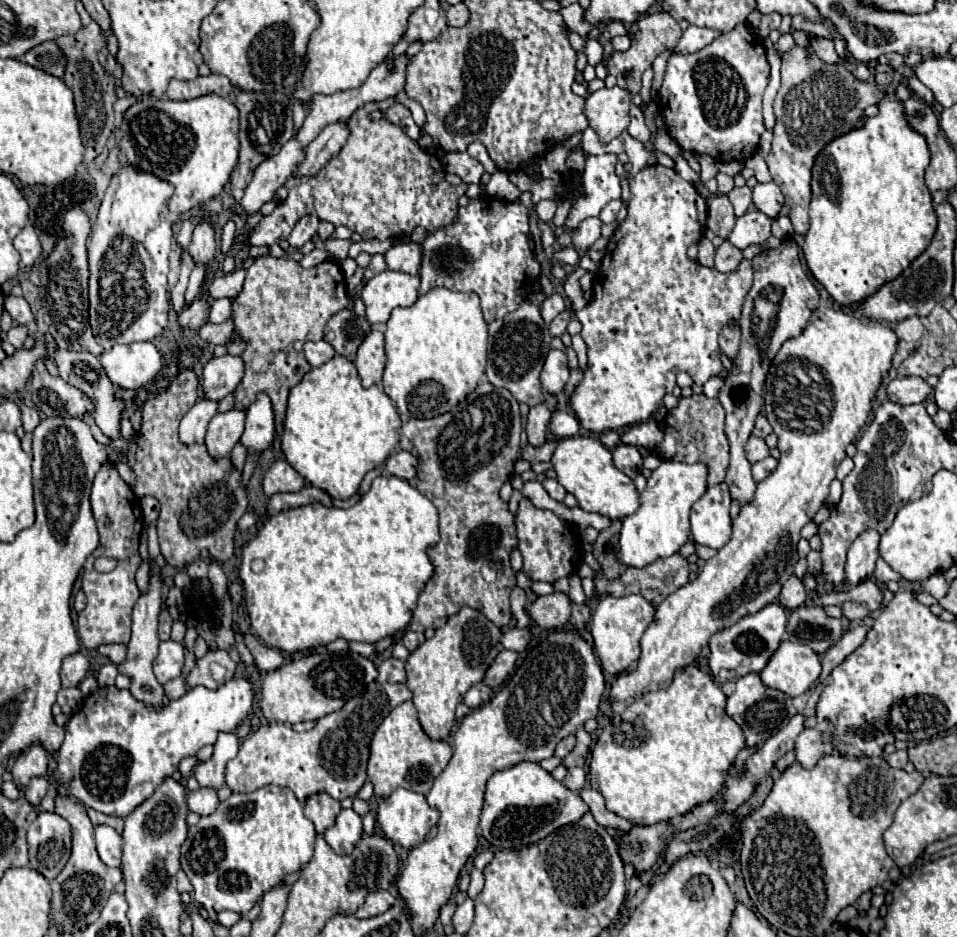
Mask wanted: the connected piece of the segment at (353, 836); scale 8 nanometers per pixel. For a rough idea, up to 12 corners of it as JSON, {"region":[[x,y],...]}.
{"region":[[342,809],[324,833],[340,855],[352,853],[362,837],[362,819]]}

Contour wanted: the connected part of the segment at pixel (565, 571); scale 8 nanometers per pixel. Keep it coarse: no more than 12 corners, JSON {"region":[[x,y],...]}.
{"region":[[522,499],[516,515],[524,575],[554,583],[576,569],[574,531]]}

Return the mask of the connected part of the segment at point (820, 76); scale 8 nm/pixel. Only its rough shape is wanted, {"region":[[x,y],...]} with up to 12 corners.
{"region":[[804,47],[782,55],[766,165],[808,231],[812,165],[886,97]]}

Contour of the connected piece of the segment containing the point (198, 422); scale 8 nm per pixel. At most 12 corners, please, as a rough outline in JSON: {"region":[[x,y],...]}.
{"region":[[200,397],[180,421],[180,441],[202,443],[218,401]]}

